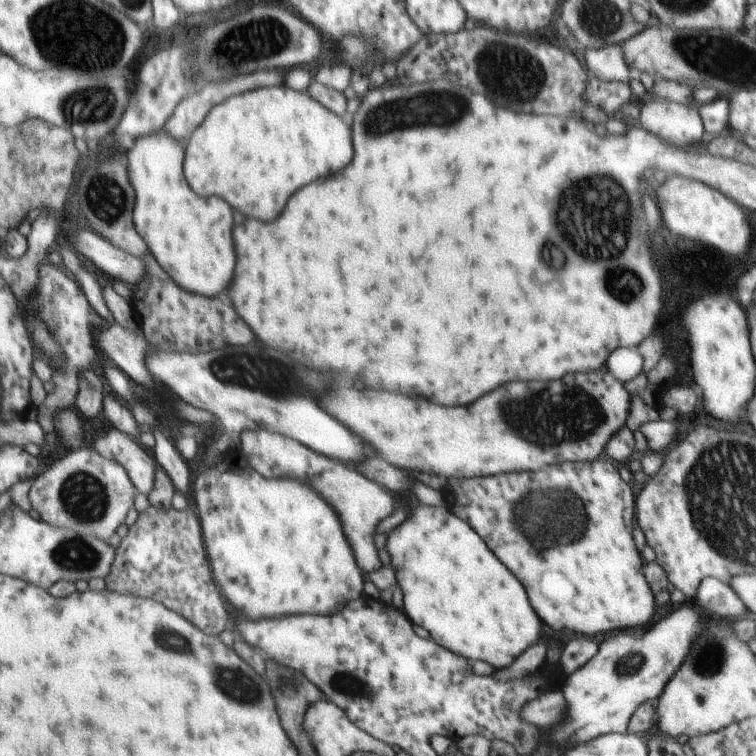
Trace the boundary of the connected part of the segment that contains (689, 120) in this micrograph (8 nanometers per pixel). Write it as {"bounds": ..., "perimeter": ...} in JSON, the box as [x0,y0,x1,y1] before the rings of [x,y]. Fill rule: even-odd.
{"bounds":[638,98,706,146],"perimeter":[[[655,98],[642,103],[638,111],[641,128],[670,145],[695,146],[706,137],[695,106]]]}

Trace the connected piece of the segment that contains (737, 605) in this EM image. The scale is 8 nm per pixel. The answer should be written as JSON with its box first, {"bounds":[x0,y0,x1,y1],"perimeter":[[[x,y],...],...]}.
{"bounds":[694,578,746,618],"perimeter":[[[715,578],[701,580],[694,600],[705,610],[705,614],[709,614],[711,610],[711,614],[723,618],[735,618],[746,609],[729,585]]]}

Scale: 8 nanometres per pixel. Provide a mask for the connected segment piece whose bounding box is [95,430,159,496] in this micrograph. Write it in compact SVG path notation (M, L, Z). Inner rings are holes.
M111 430L101 436L95 446L103 456L111 456L112 460L117 460L125 468L139 493L148 496L156 487L159 464L155 464L153 456L131 436L119 430Z

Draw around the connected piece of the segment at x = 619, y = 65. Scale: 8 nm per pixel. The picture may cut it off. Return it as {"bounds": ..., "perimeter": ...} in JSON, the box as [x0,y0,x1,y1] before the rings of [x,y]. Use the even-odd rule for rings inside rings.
{"bounds":[584,43,632,84],"perimeter":[[[611,43],[584,52],[586,67],[591,74],[606,81],[617,81],[628,84],[632,72],[625,62],[621,43]]]}

